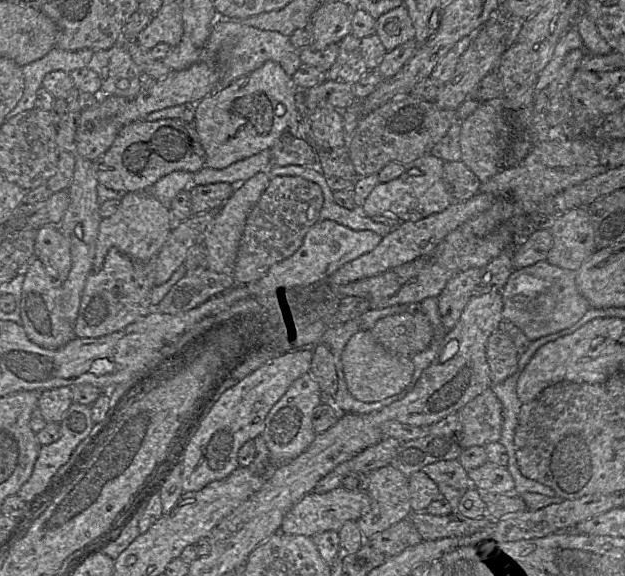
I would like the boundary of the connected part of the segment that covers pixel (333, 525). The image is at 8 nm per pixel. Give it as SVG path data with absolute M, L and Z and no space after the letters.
M343 486L325 493L310 492L285 514L280 532L313 537L324 531L338 531L345 522L357 521L369 512L370 501L372 501L372 496L367 491L350 490Z

